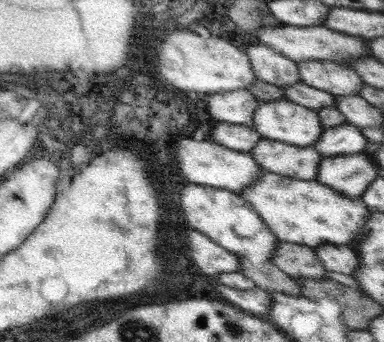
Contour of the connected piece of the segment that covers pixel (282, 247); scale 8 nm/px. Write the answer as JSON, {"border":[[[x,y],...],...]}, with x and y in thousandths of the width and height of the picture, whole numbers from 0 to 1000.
{"border":[[[719,705],[719,722],[708,734],[708,751],[698,751],[698,769],[708,769],[708,781],[729,787],[740,804],[760,816],[833,816],[849,804],[849,787],[828,769],[818,728],[776,711]]]}

